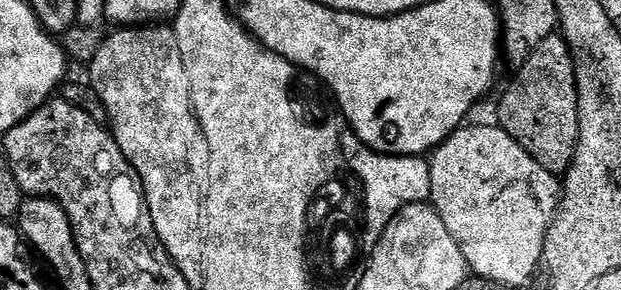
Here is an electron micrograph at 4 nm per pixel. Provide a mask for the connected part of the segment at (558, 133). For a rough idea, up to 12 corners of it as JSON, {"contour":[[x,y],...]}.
{"contour":[[560,33],[497,106],[506,130],[564,176],[579,136],[578,67]]}

